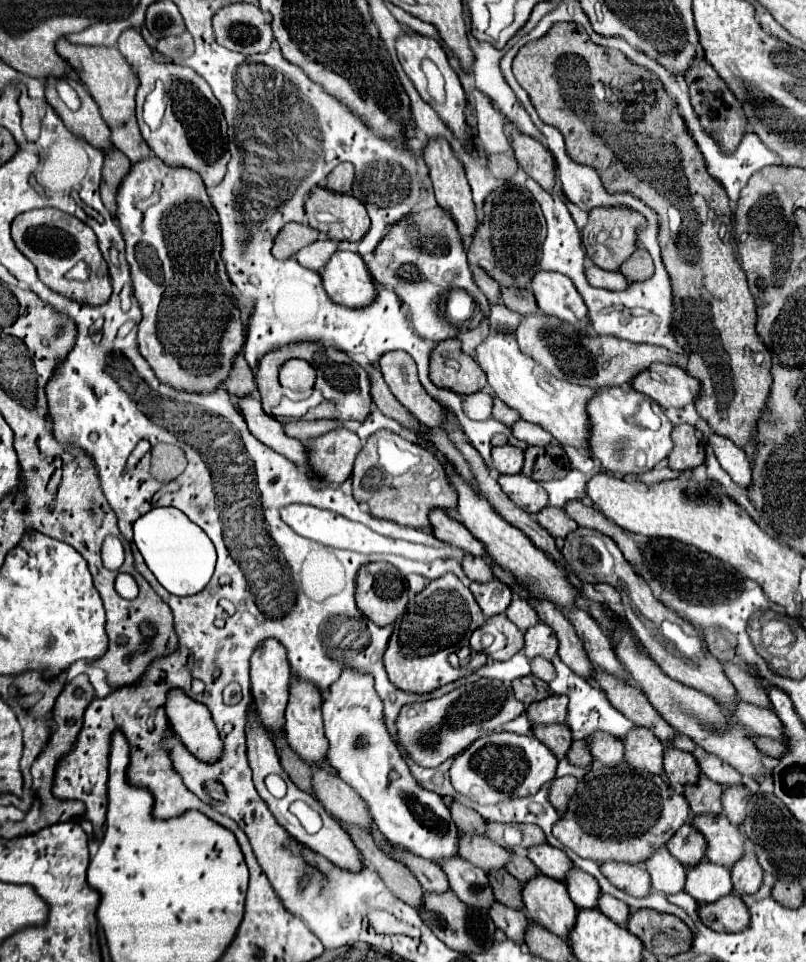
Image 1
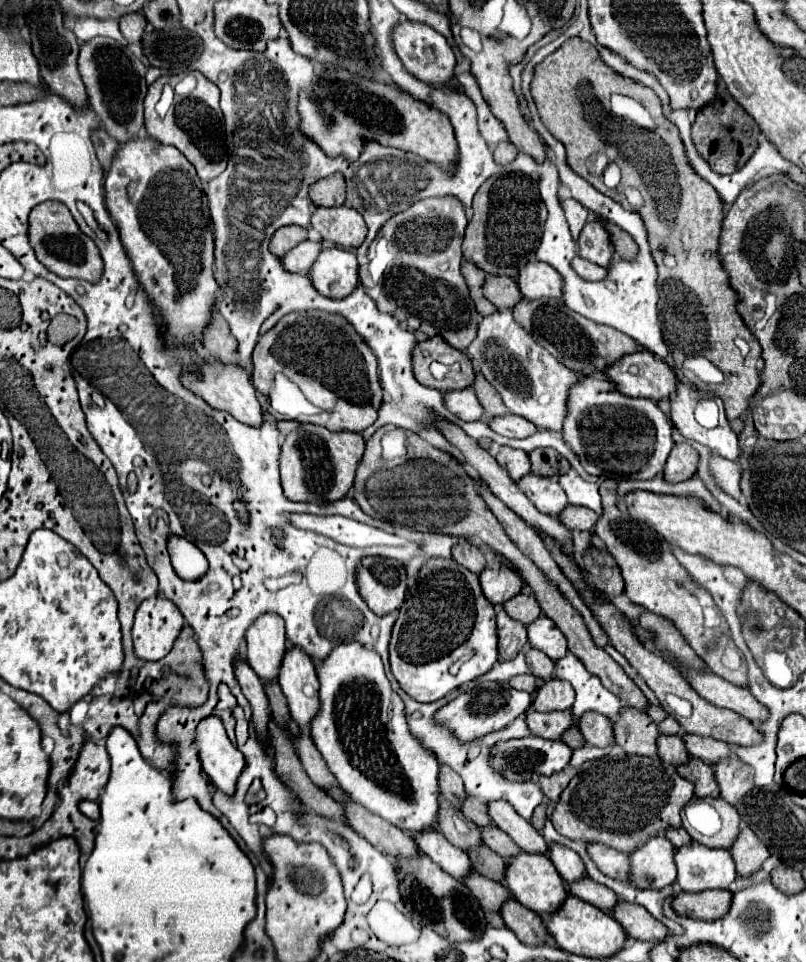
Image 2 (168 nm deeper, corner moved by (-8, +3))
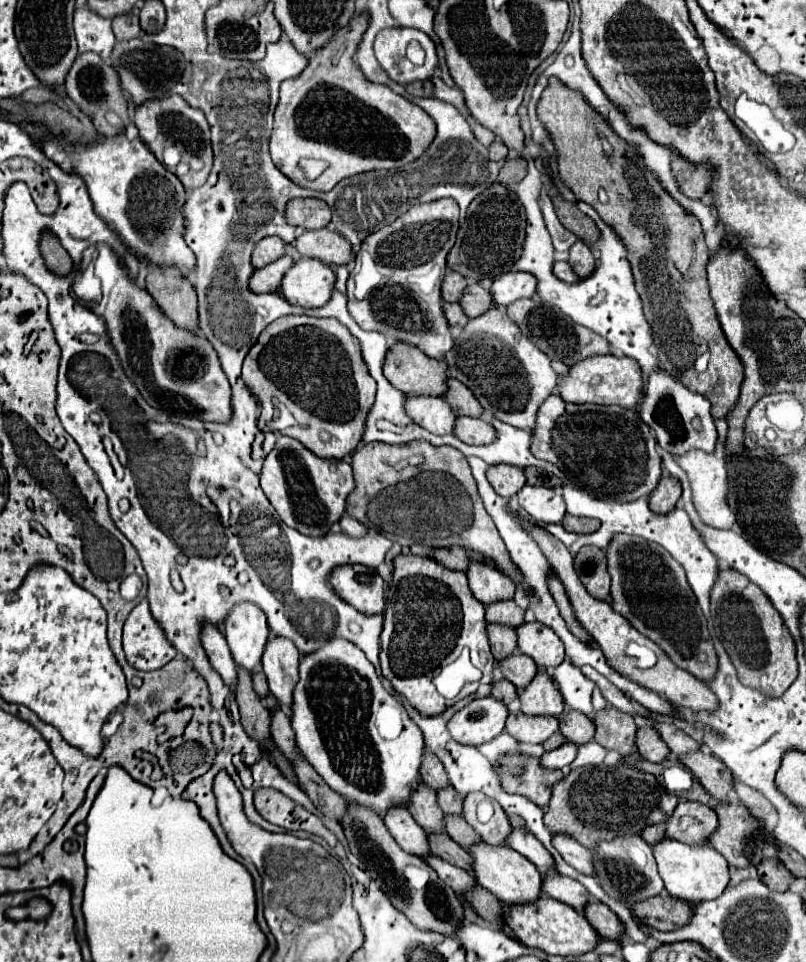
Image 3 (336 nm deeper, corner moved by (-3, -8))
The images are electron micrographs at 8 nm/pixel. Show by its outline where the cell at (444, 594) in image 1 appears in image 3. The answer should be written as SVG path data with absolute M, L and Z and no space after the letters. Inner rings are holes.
M397 555L381 633L381 673L391 681L393 689L421 715L439 715L459 699L477 691L481 683L491 683L493 661L487 639L485 607L473 597L467 575L451 571L429 557ZM463 647L471 649L471 661L483 671L483 677L465 685L455 699L445 699L437 693L433 675L457 659Z

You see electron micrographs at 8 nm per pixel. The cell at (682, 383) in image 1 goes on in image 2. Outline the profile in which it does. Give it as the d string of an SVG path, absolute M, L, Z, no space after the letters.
M648 350L626 354L604 370L604 376L616 386L618 392L632 398L662 400L674 394L676 376L672 368L654 358Z

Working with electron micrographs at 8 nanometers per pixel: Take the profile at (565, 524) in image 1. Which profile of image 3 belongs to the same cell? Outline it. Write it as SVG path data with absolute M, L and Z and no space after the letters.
M565 515L561 525L569 531L569 533L577 533L577 535L587 535L599 529L599 521L597 519L587 519L587 517L573 517L573 515Z

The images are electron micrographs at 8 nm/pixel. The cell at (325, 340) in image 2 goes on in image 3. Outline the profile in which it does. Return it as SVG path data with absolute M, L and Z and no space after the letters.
M281 317L273 321L265 331L261 331L257 343L251 347L251 351L245 357L243 363L243 381L253 393L253 397L259 399L263 413L261 417L271 419L273 405L271 397L277 397L297 419L301 427L307 427L311 431L311 439L299 439L305 447L315 451L319 457L333 457L343 459L347 457L357 443L361 441L365 433L365 421L367 413L375 399L375 381L371 379L367 365L361 357L359 341L343 327L337 319L315 319L315 317Z

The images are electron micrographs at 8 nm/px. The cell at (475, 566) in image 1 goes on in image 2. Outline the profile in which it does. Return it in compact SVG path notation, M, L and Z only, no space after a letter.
M460 538L458 544L452 548L452 558L476 574L480 574L480 570L484 570L486 566L484 554L464 538Z

